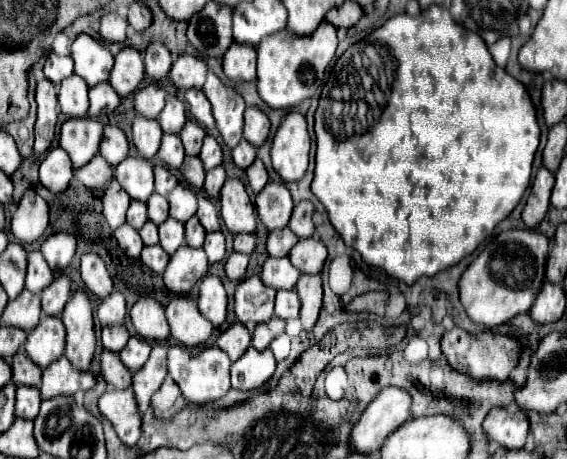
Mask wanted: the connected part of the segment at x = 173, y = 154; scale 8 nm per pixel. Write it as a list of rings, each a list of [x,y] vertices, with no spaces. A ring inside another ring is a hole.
[[[165,135],[161,141],[161,147],[159,147],[159,157],[171,169],[179,169],[185,159],[185,149],[181,145],[181,137],[179,135]]]

